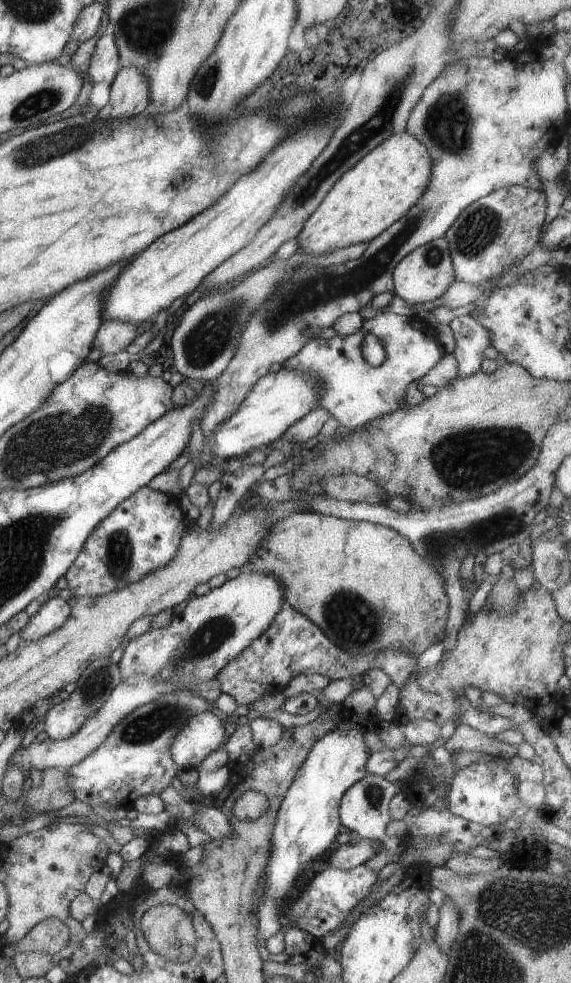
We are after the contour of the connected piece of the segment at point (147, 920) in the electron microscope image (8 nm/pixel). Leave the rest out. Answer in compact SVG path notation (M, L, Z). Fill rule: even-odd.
M158 905L145 910L139 934L152 953L166 960L185 963L195 955L193 920L179 907Z

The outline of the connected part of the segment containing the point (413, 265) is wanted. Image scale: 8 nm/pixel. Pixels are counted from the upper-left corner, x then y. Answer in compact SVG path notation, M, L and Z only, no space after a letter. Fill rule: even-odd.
M442 236L409 252L394 267L391 276L394 293L409 304L424 304L424 302L440 300L448 287L456 280L447 238Z

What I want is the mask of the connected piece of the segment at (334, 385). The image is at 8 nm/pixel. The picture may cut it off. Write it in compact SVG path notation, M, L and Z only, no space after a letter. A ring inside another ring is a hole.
M382 311L374 318L364 319L362 330L347 337L336 333L329 340L312 339L284 365L292 370L319 376L321 406L338 420L338 428L329 441L338 443L370 421L400 409L408 385L415 384L436 366L445 353L437 339L436 327L432 324L423 321L417 314L397 315ZM368 333L381 340L386 353L386 360L377 367L369 365L362 358L361 342L364 334Z

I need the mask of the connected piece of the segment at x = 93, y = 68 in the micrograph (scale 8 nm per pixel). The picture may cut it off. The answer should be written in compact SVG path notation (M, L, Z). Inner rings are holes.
M112 34L103 35L96 43L88 76L94 84L106 82L111 85L116 78L120 68L118 67L119 50L115 36Z

